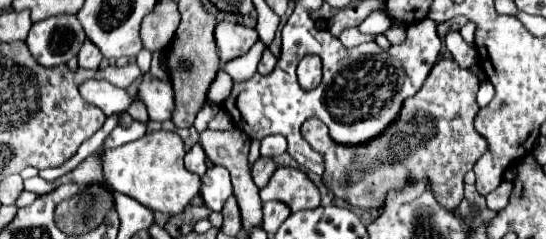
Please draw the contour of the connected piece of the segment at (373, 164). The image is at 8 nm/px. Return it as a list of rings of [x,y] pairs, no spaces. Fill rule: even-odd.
[[[439,60],[421,90],[405,100],[397,122],[363,146],[341,146],[329,138],[327,126],[309,118],[301,126],[303,138],[323,156],[323,184],[355,208],[383,208],[389,190],[403,190],[407,184],[429,180],[429,186],[445,210],[455,210],[463,200],[463,176],[489,150],[489,142],[473,128],[477,112],[477,76],[457,66],[455,60]]]

